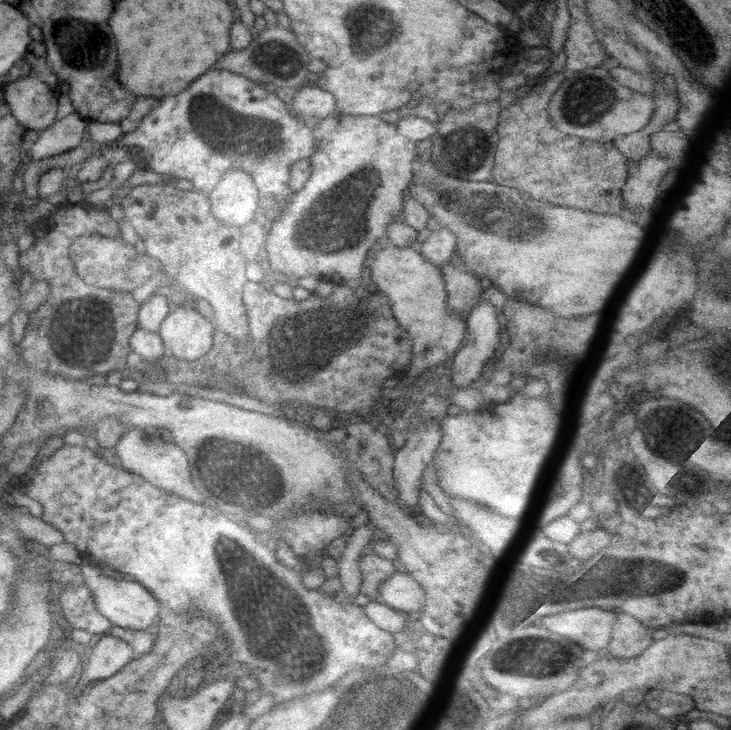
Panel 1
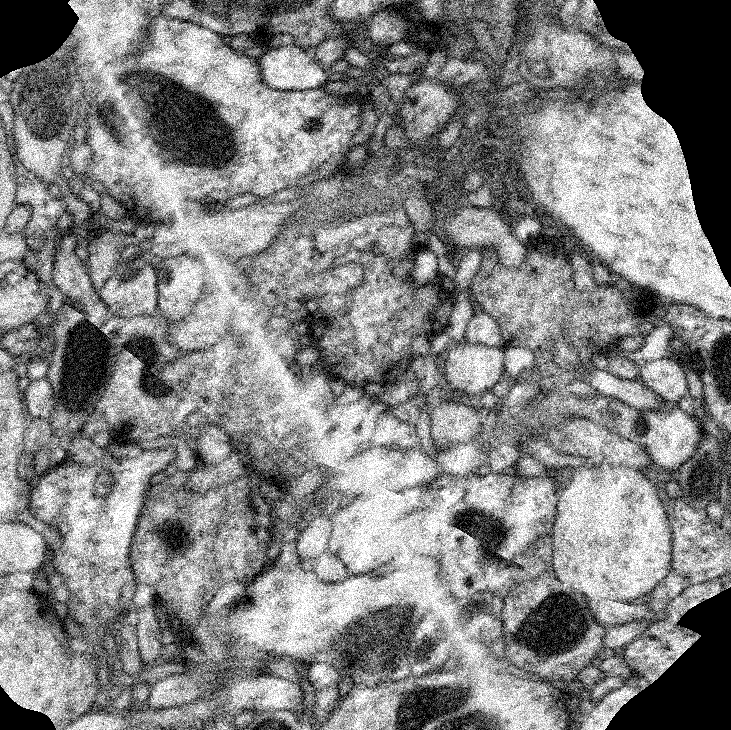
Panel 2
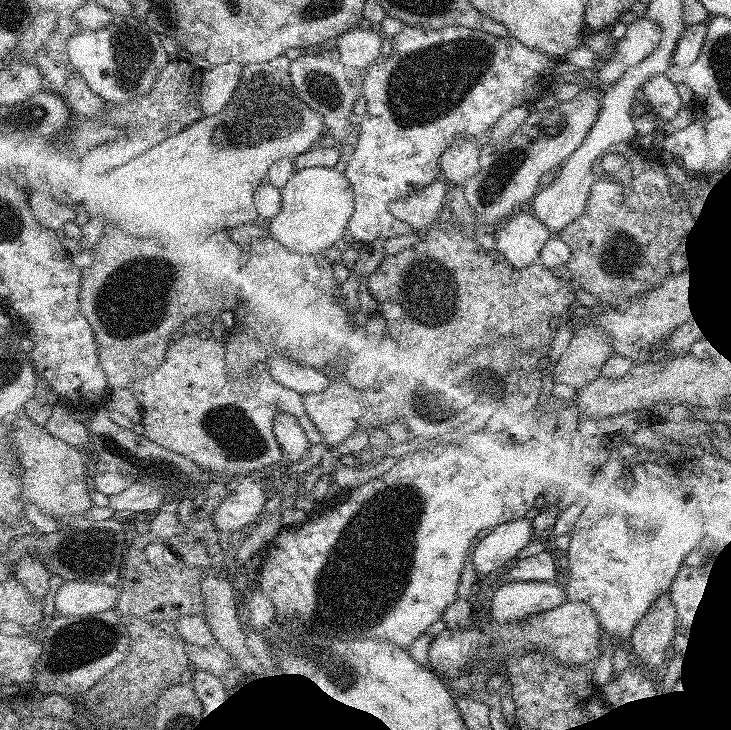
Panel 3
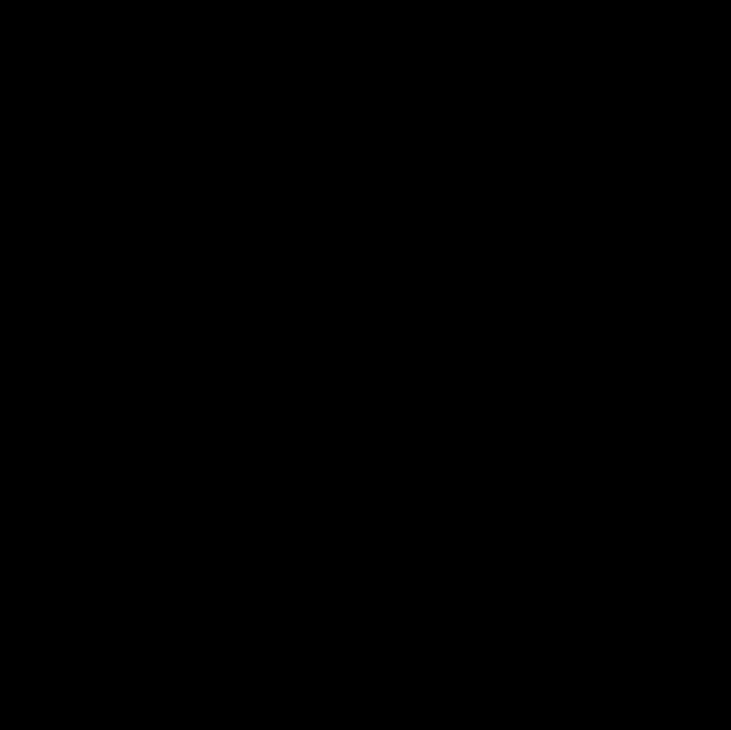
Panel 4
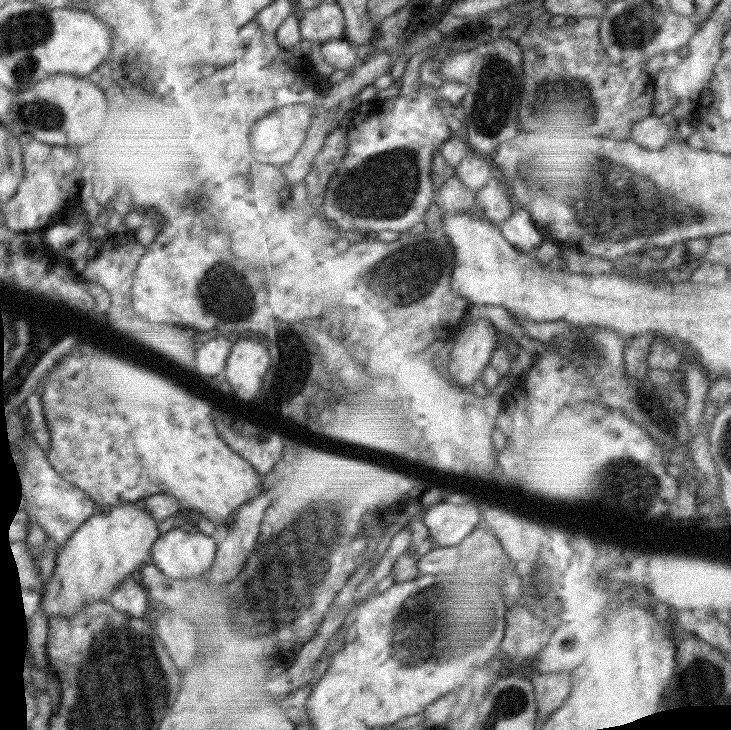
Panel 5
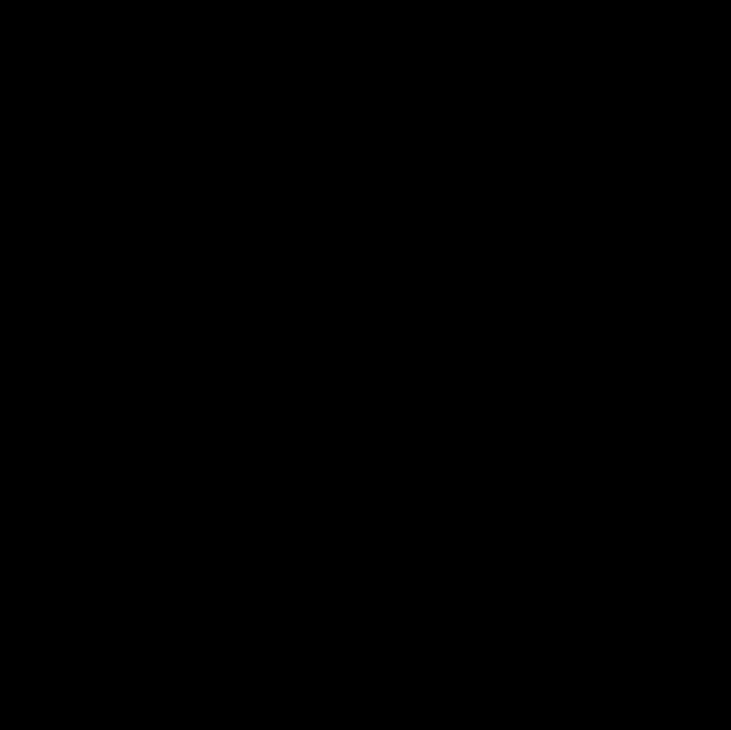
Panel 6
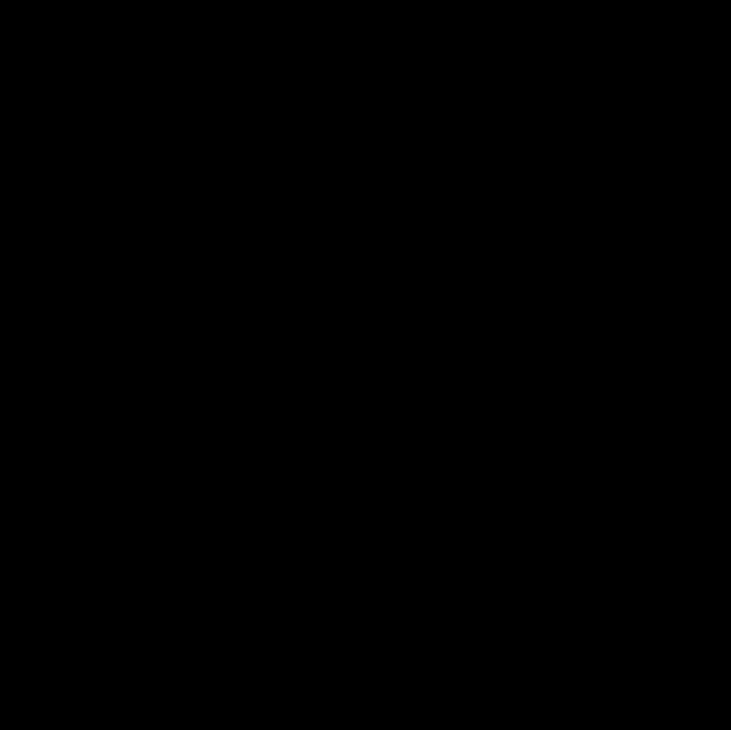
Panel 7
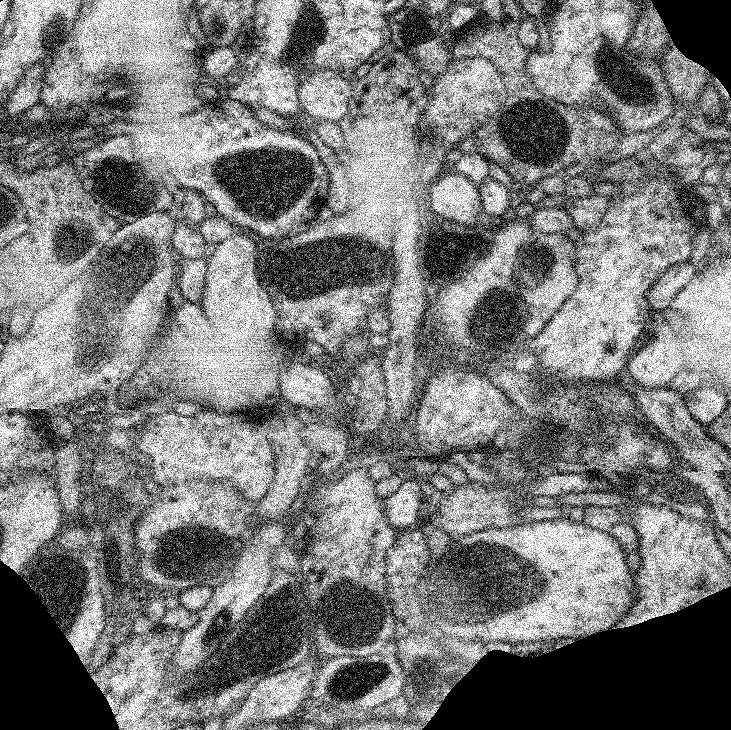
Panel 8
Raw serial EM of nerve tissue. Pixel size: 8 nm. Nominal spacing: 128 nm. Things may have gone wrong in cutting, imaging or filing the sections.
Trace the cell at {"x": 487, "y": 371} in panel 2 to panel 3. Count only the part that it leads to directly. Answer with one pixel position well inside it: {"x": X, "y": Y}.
{"x": 520, "y": 240}

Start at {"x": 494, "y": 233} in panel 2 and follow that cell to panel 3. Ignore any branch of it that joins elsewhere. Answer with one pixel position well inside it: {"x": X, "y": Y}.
{"x": 583, "y": 360}

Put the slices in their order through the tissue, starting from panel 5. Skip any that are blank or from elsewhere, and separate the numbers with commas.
5, 8, 1, 3, 2

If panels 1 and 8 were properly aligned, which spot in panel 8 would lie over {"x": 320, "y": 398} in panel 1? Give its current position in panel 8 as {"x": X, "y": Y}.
{"x": 380, "y": 314}

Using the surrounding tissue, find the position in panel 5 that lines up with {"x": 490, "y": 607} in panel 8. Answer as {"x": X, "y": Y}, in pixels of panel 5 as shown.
{"x": 439, "y": 657}

